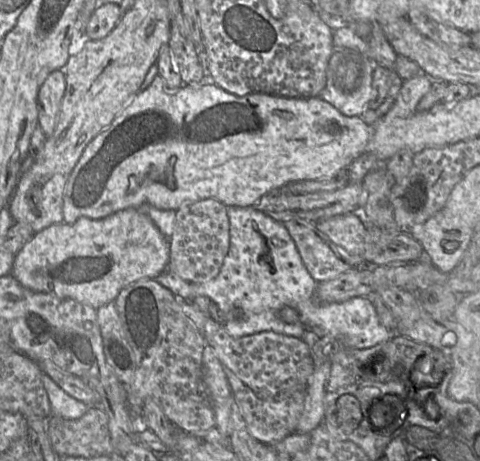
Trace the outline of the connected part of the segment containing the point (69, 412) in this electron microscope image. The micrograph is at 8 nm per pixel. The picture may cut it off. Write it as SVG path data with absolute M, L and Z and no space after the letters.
M43 374L42 381L48 394L52 416L76 420L83 417L89 410L89 405L70 396L47 374Z

